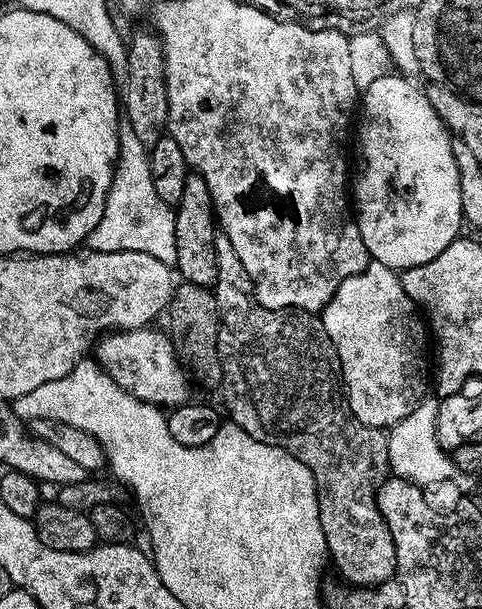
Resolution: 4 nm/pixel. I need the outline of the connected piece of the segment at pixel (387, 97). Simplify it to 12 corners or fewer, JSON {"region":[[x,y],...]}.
{"region":[[403,74],[362,89],[353,219],[376,264],[465,224],[447,125]]}

